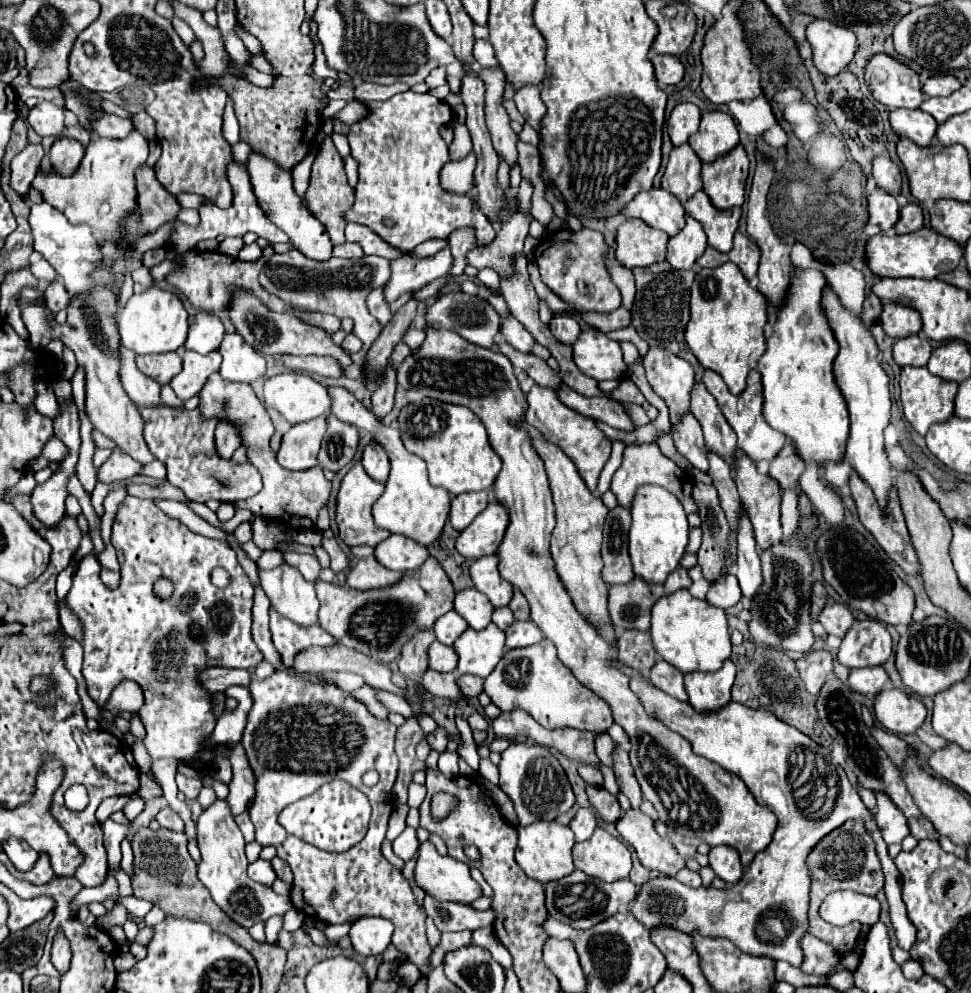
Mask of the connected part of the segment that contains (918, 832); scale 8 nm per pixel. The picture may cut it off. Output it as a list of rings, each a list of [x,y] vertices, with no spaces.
[[[912,817],[912,819],[908,819],[908,825],[910,825],[910,835],[916,837],[918,841],[922,841],[922,839],[938,841],[940,839],[934,825],[926,817]]]

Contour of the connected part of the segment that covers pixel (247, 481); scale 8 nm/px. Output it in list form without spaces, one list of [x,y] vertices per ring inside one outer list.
[[[168,405],[158,407],[138,407],[144,419],[144,435],[150,451],[156,459],[160,459],[168,469],[168,481],[182,489],[192,501],[206,503],[210,499],[216,501],[242,501],[250,499],[262,489],[262,477],[256,467],[250,463],[236,465],[232,461],[222,459],[216,453],[214,445],[214,429],[218,425],[218,417],[204,417],[200,409],[172,409]]]

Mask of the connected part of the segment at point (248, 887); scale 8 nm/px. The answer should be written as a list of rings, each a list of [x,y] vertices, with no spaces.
[[[216,801],[210,809],[206,809],[198,819],[198,849],[202,853],[202,861],[198,865],[198,879],[210,891],[214,903],[240,927],[250,929],[256,923],[264,923],[272,915],[284,915],[292,909],[290,897],[276,895],[272,887],[260,885],[246,875],[246,855],[244,855],[244,837],[230,813],[226,801]]]

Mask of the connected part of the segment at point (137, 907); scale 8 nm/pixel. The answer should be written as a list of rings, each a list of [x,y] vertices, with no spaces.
[[[128,897],[128,899],[120,899],[122,901],[122,905],[130,911],[130,913],[134,913],[134,915],[138,915],[139,918],[144,918],[144,915],[152,909],[152,903],[150,901],[140,901],[140,899],[136,899],[136,897]]]

